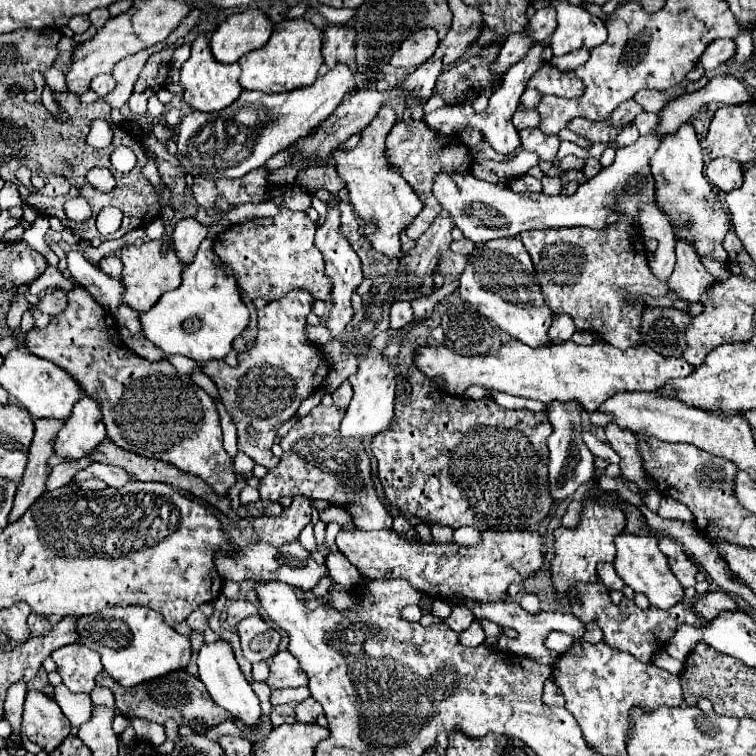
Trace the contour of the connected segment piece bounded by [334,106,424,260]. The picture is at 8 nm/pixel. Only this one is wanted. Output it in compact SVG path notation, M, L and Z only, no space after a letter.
M382 106L378 116L362 130L362 140L354 150L334 150L336 168L340 178L346 182L350 192L350 204L358 212L358 216L364 220L364 224L374 224L376 232L366 236L372 248L380 254L392 256L392 258L404 258L404 252L400 248L400 232L408 228L414 218L422 212L422 202L412 190L412 186L400 176L400 172L388 162L386 158L386 136L392 130L396 122L396 114L390 106Z

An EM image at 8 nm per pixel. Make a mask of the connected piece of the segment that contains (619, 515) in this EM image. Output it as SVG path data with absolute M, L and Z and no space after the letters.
M594 480L590 494L584 498L584 514L580 514L580 526L566 528L560 526L554 530L554 558L550 562L552 582L558 588L558 598L562 600L568 594L568 588L576 582L596 582L596 564L598 562L612 562L616 548L614 538L624 530L626 518L620 506L600 506L600 502L592 502L592 498L600 498L604 494Z

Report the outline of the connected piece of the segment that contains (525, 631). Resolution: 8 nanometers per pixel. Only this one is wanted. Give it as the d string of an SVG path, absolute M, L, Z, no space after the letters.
M506 600L506 602L462 602L464 606L468 606L472 610L472 614L476 618L488 618L492 620L494 624L500 624L500 626L510 626L518 632L518 638L516 640L510 640L510 638L498 638L498 648L500 650L506 650L506 652L514 652L514 654L520 654L520 656L528 656L528 658L534 658L541 664L554 666L559 654L552 650L547 650L544 644L544 638L552 632L552 630L560 630L560 632L566 632L574 638L582 638L586 628L584 624L570 612L538 612L538 614L530 614L526 612L524 608L520 608L518 602L514 600Z

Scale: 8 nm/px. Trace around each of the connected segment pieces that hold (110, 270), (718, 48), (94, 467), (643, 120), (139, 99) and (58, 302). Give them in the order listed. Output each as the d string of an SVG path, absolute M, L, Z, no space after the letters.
M110 254L110 256L106 256L106 258L102 258L102 260L100 260L100 270L102 270L102 272L106 272L108 276L112 276L112 278L120 280L120 274L122 274L122 262L120 262L120 258L118 258L118 256Z
M716 40L704 50L704 54L700 56L700 64L704 66L704 70L714 70L720 64L728 62L732 56L734 56L734 40Z
M94 462L94 464L90 464L88 468L80 470L80 472L76 474L74 482L78 484L78 482L84 482L84 480L88 480L88 478L100 478L100 480L104 480L108 486L112 486L112 488L120 488L120 486L124 486L124 484L130 480L130 476L128 476L126 470L122 470L122 468L118 468L118 466L98 464L98 462Z
M642 112L642 114L634 120L634 124L636 124L638 130L640 130L640 134L648 134L648 132L656 126L656 122L658 122L658 116L652 114L652 112Z
M144 90L144 92L134 92L132 94L132 98L130 98L130 108L136 112L136 114L144 114L146 112L146 102L148 102L148 98L152 96L154 92L152 90Z
M56 290L52 294L46 294L40 298L40 302L34 306L34 310L40 310L40 312L46 312L50 316L54 314L60 314L68 304L68 298L66 298L66 290Z

